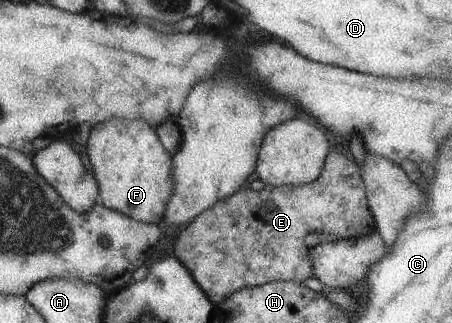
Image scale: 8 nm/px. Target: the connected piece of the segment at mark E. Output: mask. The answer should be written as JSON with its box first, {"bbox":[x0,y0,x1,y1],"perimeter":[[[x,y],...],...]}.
{"bbox":[173,152,375,305],"perimeter":[[[329,152],[323,164],[322,172],[311,183],[294,186],[270,186],[265,184],[259,191],[249,189],[239,189],[235,194],[219,200],[219,204],[215,204],[215,208],[209,208],[207,212],[203,212],[203,216],[197,216],[195,220],[191,220],[191,224],[187,224],[183,230],[174,231],[175,242],[173,254],[183,266],[190,272],[194,278],[195,284],[202,289],[211,301],[216,305],[223,302],[227,297],[234,294],[241,287],[259,286],[262,282],[268,281],[289,281],[303,284],[303,280],[312,277],[312,267],[307,257],[307,250],[303,246],[303,236],[311,230],[311,232],[323,232],[323,234],[331,234],[335,238],[351,238],[351,236],[368,236],[375,230],[375,222],[373,222],[373,213],[370,211],[369,201],[366,197],[366,192],[363,192],[363,184],[361,184],[361,176],[359,176],[359,167],[356,162],[347,160],[343,154],[337,152]]]}

